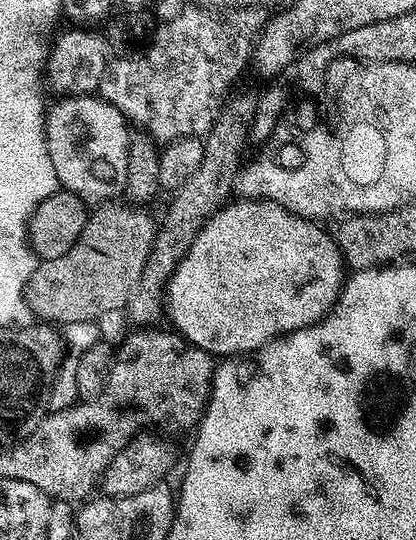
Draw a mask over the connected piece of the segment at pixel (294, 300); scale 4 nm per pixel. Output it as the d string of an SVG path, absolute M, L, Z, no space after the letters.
M246 197L238 200L240 203L228 202L219 208L218 211L204 224L198 233L191 248L182 260L180 260L175 272L172 274L170 283L167 284L165 305L169 310L169 317L175 322L174 330L190 346L200 347L212 357L238 357L250 352L257 351L273 339L281 335L290 335L293 331L300 331L303 327L311 327L314 323L320 322L323 316L331 310L339 301L339 293L343 290L345 282L345 264L343 253L339 249L338 242L327 231L322 231L318 222L310 219L302 219L300 215L292 215L281 205L269 203L265 199L248 199Z

